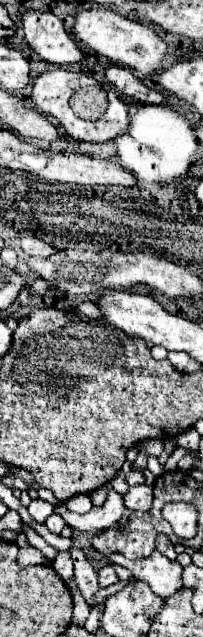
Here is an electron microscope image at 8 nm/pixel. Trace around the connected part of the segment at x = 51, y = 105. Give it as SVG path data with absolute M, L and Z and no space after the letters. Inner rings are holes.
M63 68L49 70L37 76L31 100L41 112L45 112L51 118L57 118L61 126L75 128L79 118L71 112L69 98L79 86L81 86L81 74Z

